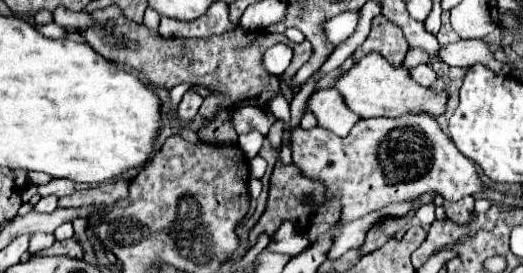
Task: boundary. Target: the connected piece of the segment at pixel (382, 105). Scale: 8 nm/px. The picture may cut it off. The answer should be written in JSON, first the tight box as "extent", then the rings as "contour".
{"extent":[334,52,448,118],"contour":[[[370,52],[362,60],[354,62],[350,70],[342,72],[334,80],[334,88],[342,94],[346,106],[352,112],[356,112],[360,118],[402,116],[406,112],[418,112],[418,110],[426,110],[432,116],[438,116],[446,110],[446,100],[448,100],[446,92],[422,88],[410,78],[410,74],[404,72],[404,68],[392,68],[378,52]]]}

